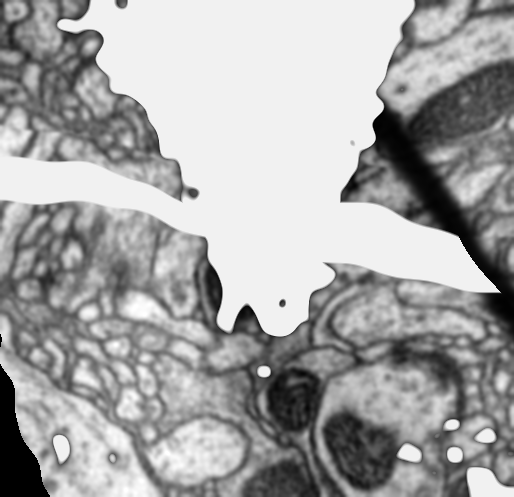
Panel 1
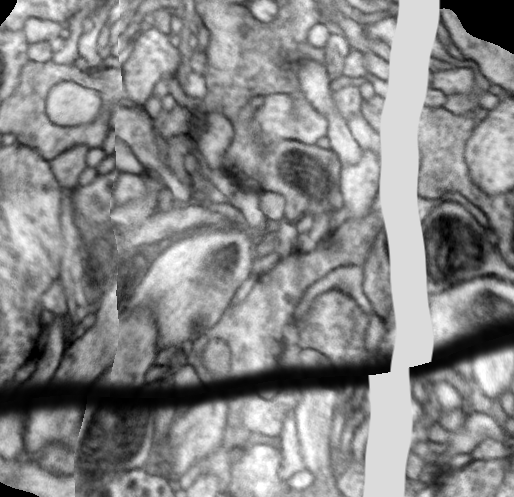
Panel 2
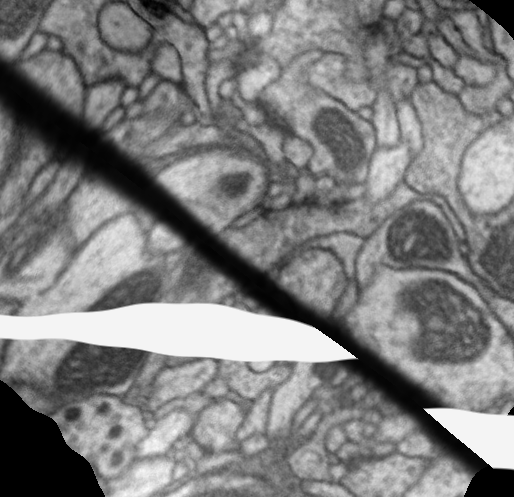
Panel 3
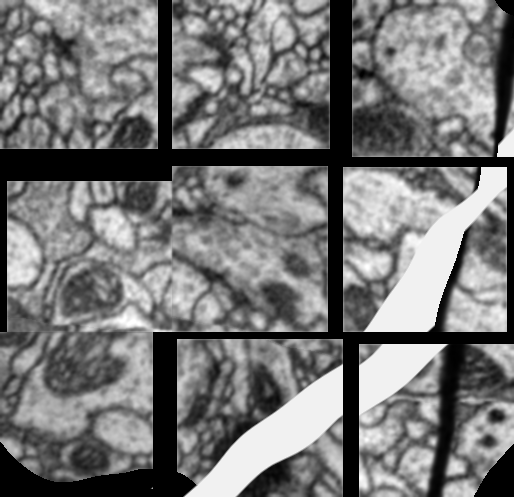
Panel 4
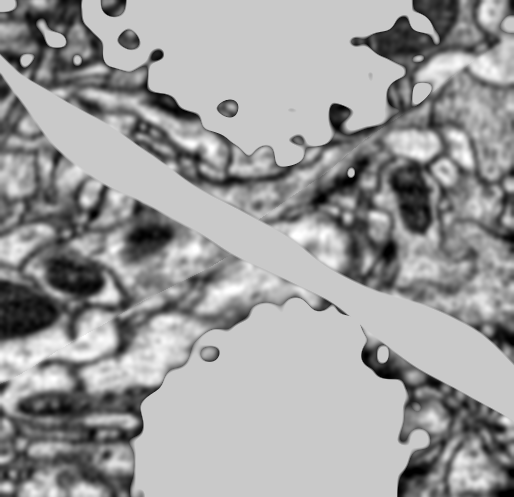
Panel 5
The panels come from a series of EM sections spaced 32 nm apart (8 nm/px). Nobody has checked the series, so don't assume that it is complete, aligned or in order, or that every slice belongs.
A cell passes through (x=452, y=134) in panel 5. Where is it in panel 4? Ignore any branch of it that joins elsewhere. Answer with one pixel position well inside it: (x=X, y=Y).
(x=80, y=198)

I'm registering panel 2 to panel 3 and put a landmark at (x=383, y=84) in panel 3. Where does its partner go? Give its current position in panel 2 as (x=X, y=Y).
(x=330, y=110)

